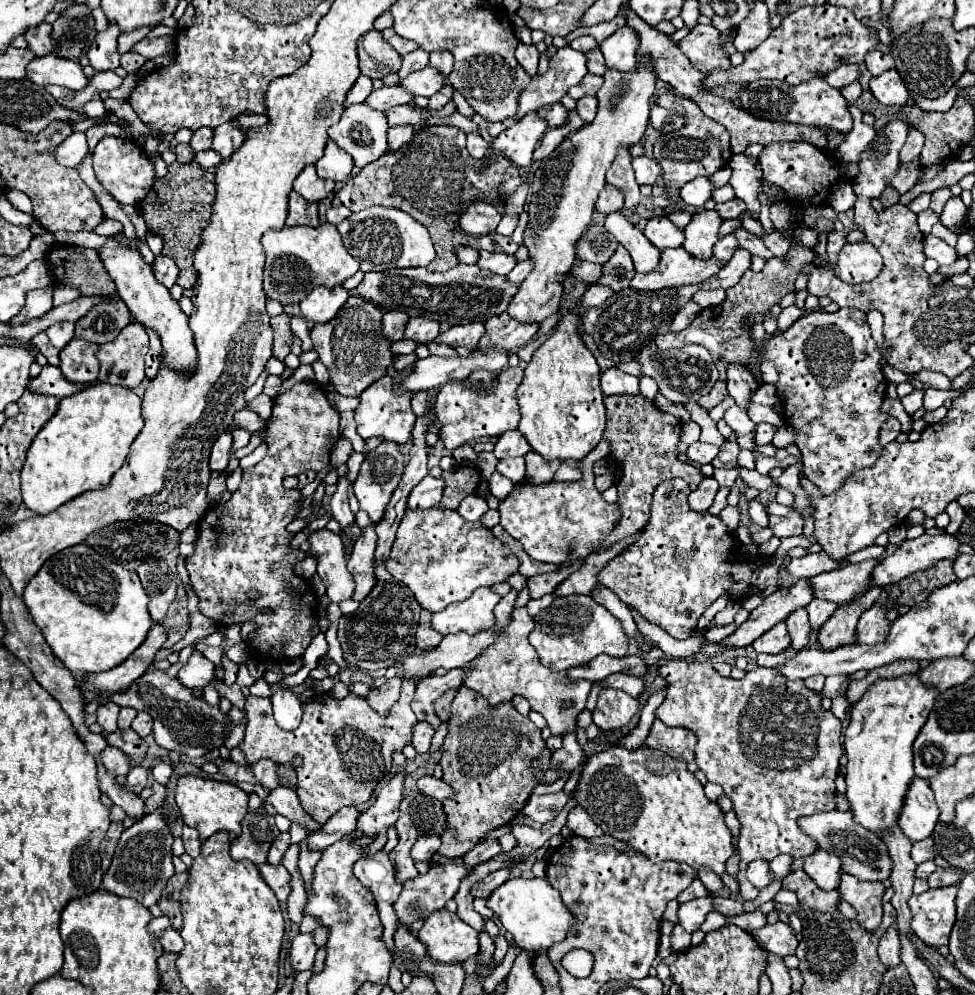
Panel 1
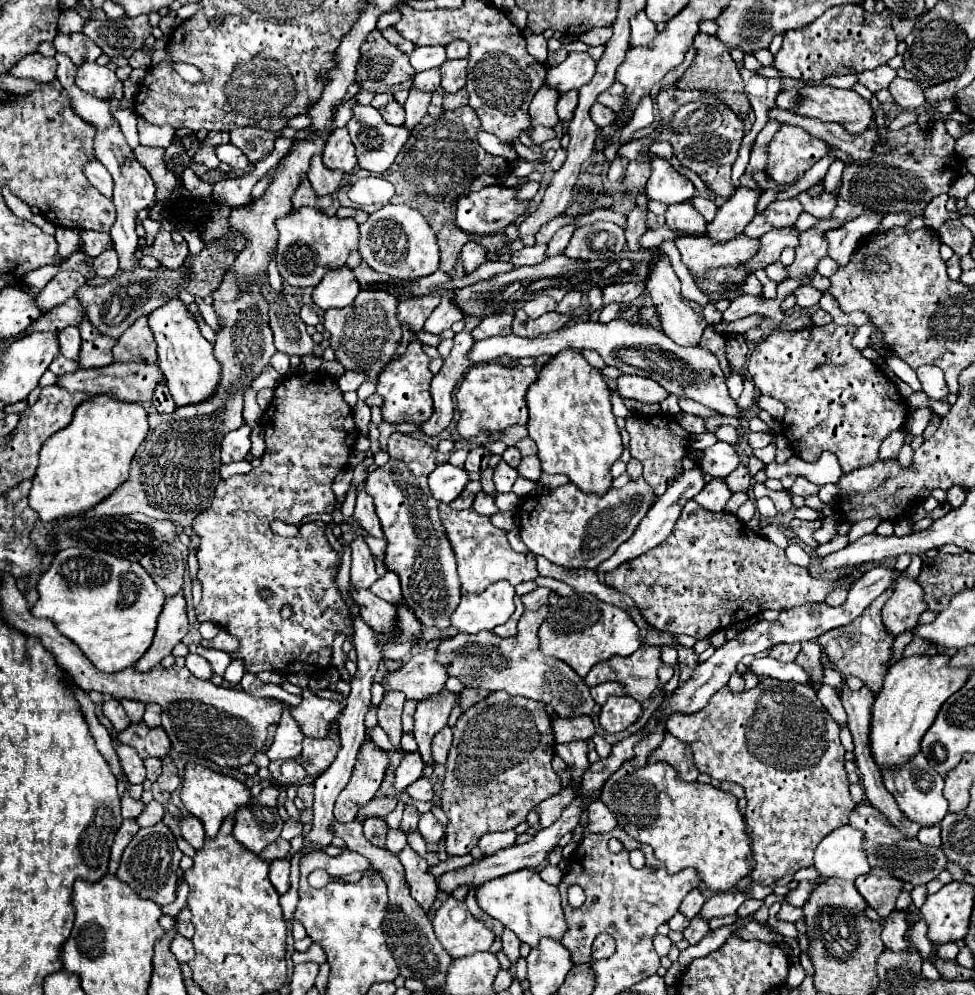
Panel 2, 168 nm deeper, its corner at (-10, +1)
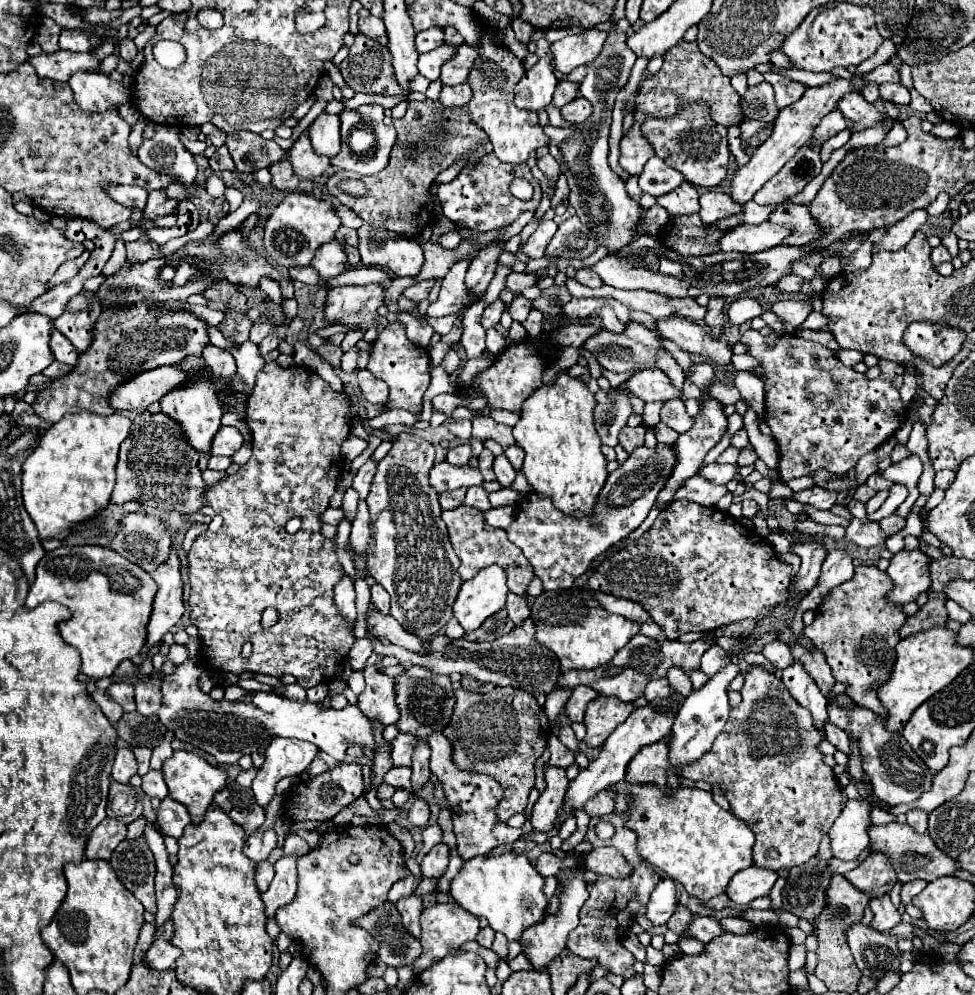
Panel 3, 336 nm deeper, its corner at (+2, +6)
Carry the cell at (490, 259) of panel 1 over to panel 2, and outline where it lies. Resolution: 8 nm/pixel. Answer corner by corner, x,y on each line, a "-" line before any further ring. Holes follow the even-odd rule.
535,244
531,248
523,248
513,254
511,262
515,266
535,266
547,258
547,244

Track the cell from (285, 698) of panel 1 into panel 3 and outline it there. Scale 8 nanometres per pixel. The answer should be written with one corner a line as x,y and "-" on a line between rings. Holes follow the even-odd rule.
273,737
265,749
265,763
253,779
253,793
257,803
265,807
275,795
275,783
283,777
293,777
305,771
319,749
309,741

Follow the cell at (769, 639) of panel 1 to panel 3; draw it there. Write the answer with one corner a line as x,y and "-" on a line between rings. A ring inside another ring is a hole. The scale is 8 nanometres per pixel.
775,639
775,641
771,641
769,645
765,645
763,647
763,651
761,651
765,657
767,657
767,661
775,667
775,669
785,669
785,667
789,667
791,663
793,663
793,655
791,655
791,647
785,643
785,641
781,641
781,639

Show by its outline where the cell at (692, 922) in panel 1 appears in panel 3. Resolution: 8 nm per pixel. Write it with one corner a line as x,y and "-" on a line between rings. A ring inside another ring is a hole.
747,867
733,875
727,887
727,895
739,905
747,905
757,897
769,895
775,881
777,881
775,871
765,871
761,867

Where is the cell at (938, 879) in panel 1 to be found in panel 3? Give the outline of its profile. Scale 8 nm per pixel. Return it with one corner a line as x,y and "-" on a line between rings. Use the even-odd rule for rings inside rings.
921,879
905,883
905,885
903,885
903,891
901,891
901,901
903,901
905,905
911,903
911,899
913,899
915,895
919,895
919,891
923,891
925,885
927,885
927,881
921,881

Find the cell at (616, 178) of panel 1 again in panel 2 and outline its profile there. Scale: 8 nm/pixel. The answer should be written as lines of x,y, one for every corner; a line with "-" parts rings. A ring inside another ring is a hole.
647,94
647,96
643,96
641,98
641,102
639,102
639,106
635,108
635,116
633,116
633,120
625,126
625,130
623,130
623,134
621,134
621,140
627,140
635,130
639,130
639,128
645,128
645,126
651,126
653,124
653,100
651,100
651,96

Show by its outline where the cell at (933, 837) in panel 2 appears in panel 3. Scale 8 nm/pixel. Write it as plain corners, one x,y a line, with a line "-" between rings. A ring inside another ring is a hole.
913,809
913,811
909,811
905,817
907,817
907,825
909,825
915,833
923,835
923,833
927,831
927,813
925,813
925,811

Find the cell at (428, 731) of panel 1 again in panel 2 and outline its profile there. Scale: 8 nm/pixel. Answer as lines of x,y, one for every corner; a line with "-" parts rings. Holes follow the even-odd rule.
445,726
435,738
433,738
433,760
437,764
445,764
447,756
449,756
449,748
451,748
451,740
453,740
453,730
449,726

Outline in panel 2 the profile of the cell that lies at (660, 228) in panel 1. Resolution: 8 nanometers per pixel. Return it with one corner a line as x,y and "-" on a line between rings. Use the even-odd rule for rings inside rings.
691,202
669,206
665,218
667,218
667,226
683,232
703,232
707,228
707,220
693,208

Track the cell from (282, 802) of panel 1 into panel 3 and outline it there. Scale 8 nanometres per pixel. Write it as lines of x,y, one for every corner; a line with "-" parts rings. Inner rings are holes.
391,901
381,903
379,907
371,909
367,915
363,915
361,919
357,919
357,923
363,929
367,929
379,941
379,959
385,965
389,965
389,967
409,967
409,969
415,969
413,963
421,957
423,947
421,947
421,941
417,937
413,939
413,935
403,927
401,915
399,915
395,903
391,903

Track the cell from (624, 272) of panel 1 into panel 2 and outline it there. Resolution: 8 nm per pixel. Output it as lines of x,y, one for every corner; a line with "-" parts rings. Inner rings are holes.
635,206
629,212
627,230
625,230
629,250
639,250
639,238
647,232
647,214
649,214
647,206

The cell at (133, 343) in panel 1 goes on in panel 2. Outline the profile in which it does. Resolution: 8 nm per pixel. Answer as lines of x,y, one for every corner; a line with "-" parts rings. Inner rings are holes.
147,316
133,322
113,348
115,362
157,362
157,344
153,344
153,332
147,324

